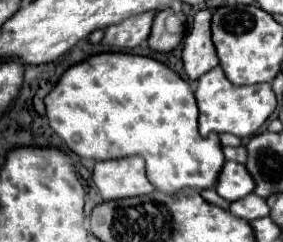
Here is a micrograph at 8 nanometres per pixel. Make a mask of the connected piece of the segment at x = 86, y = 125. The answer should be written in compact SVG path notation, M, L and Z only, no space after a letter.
M130 53L92 55L66 69L54 89L46 95L44 103L50 127L64 139L70 151L94 161L142 155L150 183L164 193L176 193L186 187L214 187L224 165L218 133L210 133L208 137L198 133L198 107L190 83L152 57Z

